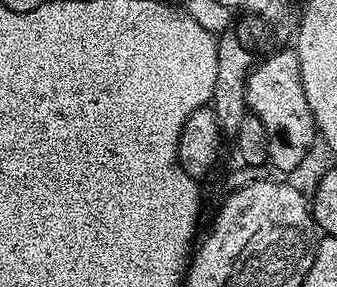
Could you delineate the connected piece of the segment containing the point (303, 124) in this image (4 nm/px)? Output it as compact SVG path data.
M293 49L287 51L272 50L264 61L256 62L247 78L247 111L260 119L268 135L268 160L270 166L279 171L295 171L307 159L311 151L311 142L317 139L315 118L309 109L309 101L305 101L305 85L301 81L301 65L299 54Z

